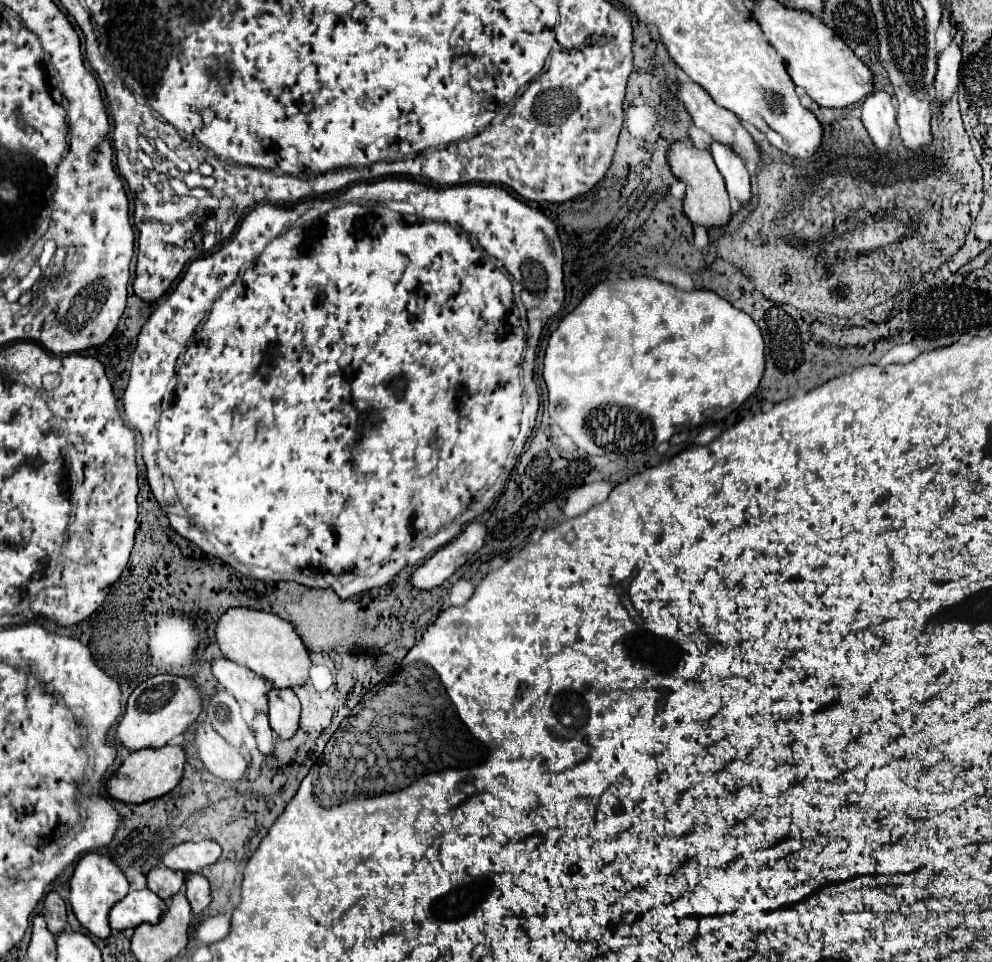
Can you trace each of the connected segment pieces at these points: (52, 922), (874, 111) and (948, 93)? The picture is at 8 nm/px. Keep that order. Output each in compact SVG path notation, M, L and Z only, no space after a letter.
M50 891L46 895L42 917L46 919L48 931L52 935L58 935L66 929L66 925L68 925L68 921L66 921L66 903L60 899L60 895L56 891Z
M876 91L866 97L862 105L862 123L874 145L880 151L886 151L896 131L896 109L888 93Z
M950 43L950 47L940 55L938 59L938 73L934 79L934 91L936 91L936 103L942 105L952 99L958 87L958 71L960 71L960 47L958 43Z

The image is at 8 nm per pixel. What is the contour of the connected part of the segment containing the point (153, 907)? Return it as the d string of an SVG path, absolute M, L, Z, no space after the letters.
M150 889L130 891L124 899L120 899L110 911L110 925L116 931L134 929L142 923L158 923L160 917L166 913L168 905Z

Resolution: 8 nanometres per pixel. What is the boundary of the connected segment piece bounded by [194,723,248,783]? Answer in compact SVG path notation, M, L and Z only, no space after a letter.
M202 723L196 731L196 749L204 767L218 779L236 783L246 775L248 763L238 749L228 745L210 723Z

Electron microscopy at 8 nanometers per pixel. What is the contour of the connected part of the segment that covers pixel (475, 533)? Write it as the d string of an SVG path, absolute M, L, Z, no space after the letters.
M480 521L468 523L468 527L452 539L448 545L440 547L422 567L412 573L412 587L426 591L442 585L448 577L452 577L476 551L482 549L486 539L486 525Z

